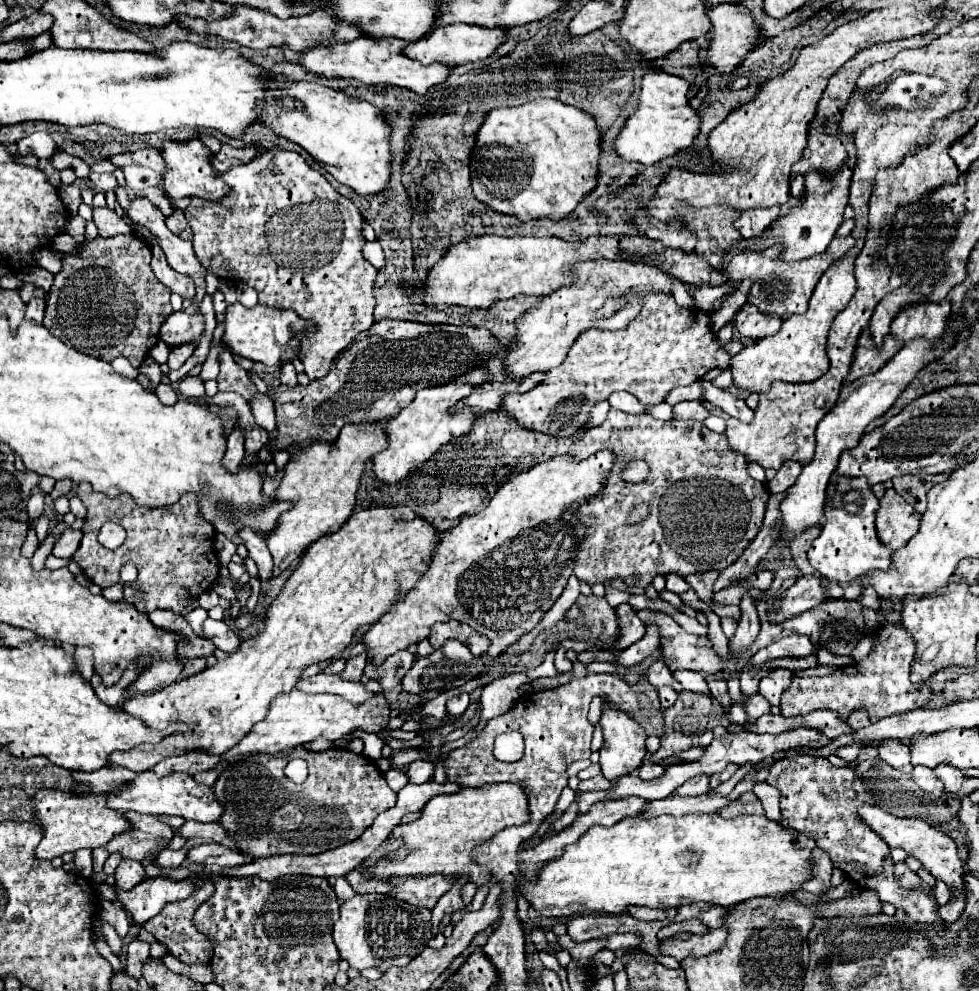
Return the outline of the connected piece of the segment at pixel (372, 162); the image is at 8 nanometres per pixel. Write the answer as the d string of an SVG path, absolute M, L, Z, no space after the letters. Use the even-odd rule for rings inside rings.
M276 83L282 87L272 87L266 91L268 105L260 113L260 121L280 137L286 137L292 143L298 143L306 149L322 167L342 185L352 187L360 195L382 193L390 181L392 173L392 155L390 155L390 123L384 119L382 111L368 101L360 101L342 91L320 83ZM280 93L290 93L300 97L308 115L302 111L284 111L278 105Z

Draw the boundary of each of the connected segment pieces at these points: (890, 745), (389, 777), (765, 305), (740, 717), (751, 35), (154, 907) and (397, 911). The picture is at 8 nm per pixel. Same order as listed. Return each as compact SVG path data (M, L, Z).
M886 739L884 745L878 747L878 757L894 769L904 769L904 773L910 773L914 769L910 763L910 749L896 739Z
M392 767L388 773L386 773L386 781L390 787L394 787L394 791L400 791L406 783L408 783L408 773L406 769L396 769Z
M834 237L824 253L802 259L802 261L794 261L794 263L770 259L770 257L766 257L762 253L754 253L754 251L744 251L730 259L730 263L726 265L726 273L730 279L734 279L734 283L740 283L746 275L758 277L756 285L752 287L752 291L748 295L748 303L756 305L762 313L776 313L784 319L794 313L806 311L806 303L808 303L818 279L822 277L822 273L852 247L854 247L854 237Z
M740 701L732 703L730 713L728 713L728 719L730 719L732 723L738 723L738 725L744 725L744 723L748 721L748 713L746 713L746 709L742 707L742 703L740 703Z
M734 3L716 5L716 7L708 9L708 17L714 27L714 39L708 49L708 63L714 65L722 73L732 73L746 59L746 55L764 41L762 29L744 5L734 5Z
M164 877L146 879L130 891L116 887L116 901L122 903L122 909L132 917L134 923L142 925L150 917L156 915L164 907L164 903L186 899L194 891L194 883L190 879L170 881Z
M380 893L354 895L350 901L342 903L340 919L334 923L334 943L340 957L350 963L350 967L362 971L376 967L388 971L390 967L408 965L422 949L426 949L432 939L430 911L412 907L404 901L390 899Z

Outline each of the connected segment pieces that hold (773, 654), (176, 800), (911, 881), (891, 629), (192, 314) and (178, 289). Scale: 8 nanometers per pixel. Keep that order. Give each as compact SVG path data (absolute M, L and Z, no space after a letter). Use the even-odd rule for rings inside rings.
M790 635L790 637L784 637L764 649L760 649L750 661L753 665L762 665L762 663L778 659L778 657L806 657L812 651L814 651L814 645L808 637Z
M152 771L138 773L138 779L132 783L122 785L118 791L108 793L108 807L124 813L124 811L138 811L138 813L150 813L150 815L178 815L202 823L210 821L220 821L220 815L224 813L224 807L220 807L212 787L200 785L194 781L192 775L184 773L172 773L168 777L158 779Z
M904 861L896 863L896 877L900 879L900 885L904 885L908 889L914 889L920 885L920 877L914 871L910 871Z
M882 623L876 631L874 643L882 643L882 645L872 647L866 659L840 667L828 677L794 677L788 691L784 691L784 697L780 703L780 715L796 717L816 709L830 709L830 711L836 711L842 719L848 719L848 715L856 707L864 707L870 715L870 721L876 723L890 715L922 709L930 701L932 689L928 687L918 689L910 681L910 665L912 665L916 647L908 631L900 625ZM894 643L900 643L900 647Z
M196 303L188 309L172 313L160 327L160 339L168 347L180 347L188 341L200 341L204 333L204 317L196 311Z
M160 247L152 249L152 269L158 277L160 283L164 283L172 293L178 293L182 299L192 301L194 299L194 283L190 277L180 275L176 271L172 271L164 259L164 253Z

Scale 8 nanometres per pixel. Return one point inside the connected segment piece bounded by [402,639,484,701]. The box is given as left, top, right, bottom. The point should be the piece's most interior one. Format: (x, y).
(450, 667)

